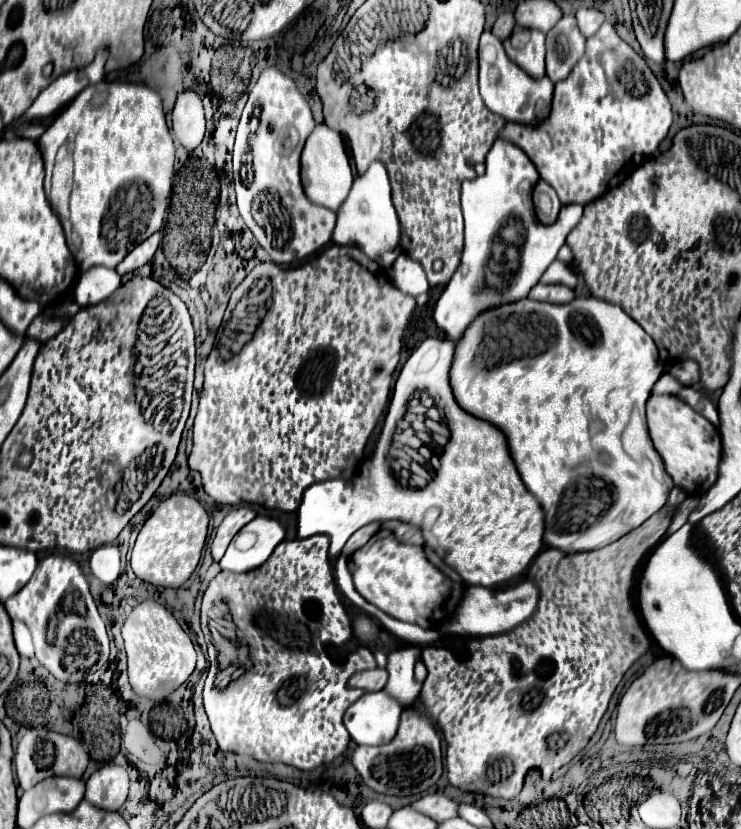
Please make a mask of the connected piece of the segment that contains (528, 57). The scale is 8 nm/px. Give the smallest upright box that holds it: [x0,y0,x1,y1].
[505,28,545,78]

